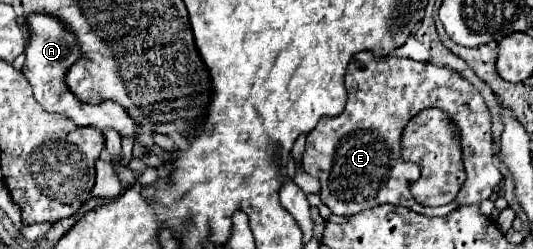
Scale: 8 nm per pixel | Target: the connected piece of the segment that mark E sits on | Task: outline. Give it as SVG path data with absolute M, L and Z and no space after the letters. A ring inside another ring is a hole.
M359 52L347 66L345 88L345 110L339 116L323 116L315 130L309 132L303 152L303 170L321 182L321 202L327 204L335 216L351 216L385 202L407 206L427 216L445 216L457 206L479 204L489 198L493 188L501 182L503 176L493 164L489 110L477 90L457 72L411 58L375 58L373 52ZM425 108L447 112L459 128L467 174L457 198L439 208L425 208L413 200L407 183L418 180L421 172L417 164L403 160L400 153L403 124Z

